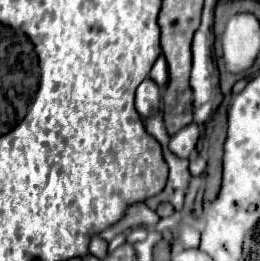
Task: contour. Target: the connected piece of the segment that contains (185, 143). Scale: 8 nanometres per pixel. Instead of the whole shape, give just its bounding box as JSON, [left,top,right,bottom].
[169,124,199,158]

